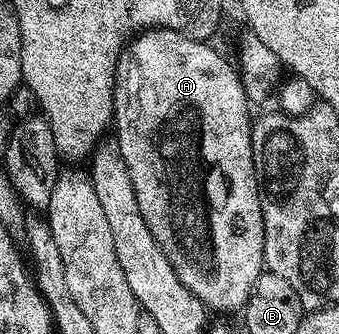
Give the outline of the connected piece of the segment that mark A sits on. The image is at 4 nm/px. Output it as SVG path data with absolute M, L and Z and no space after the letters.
M146 28L135 38L131 37L122 48L118 58L118 67L114 77L114 121L113 133L120 148L120 156L124 156L124 164L128 164L128 176L132 176L132 188L136 192L136 204L140 204L140 216L144 216L144 224L148 224L148 232L162 246L164 256L168 256L168 264L180 276L180 284L188 288L211 311L241 311L250 298L256 280L264 273L264 222L262 209L258 199L258 176L254 172L254 153L252 152L251 107L246 100L246 92L242 88L239 73L230 67L225 56L210 47L209 41L201 38L189 38L179 30L159 30Z

